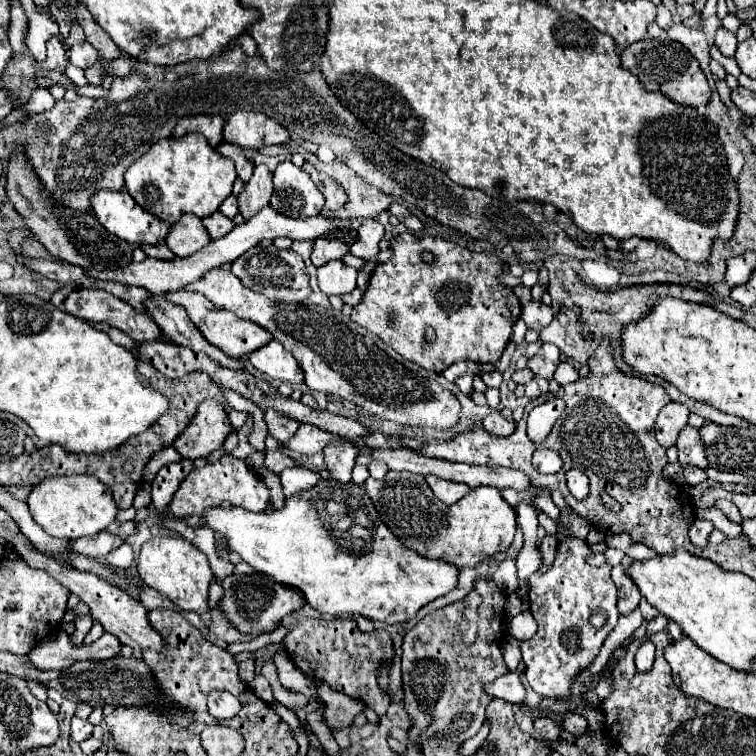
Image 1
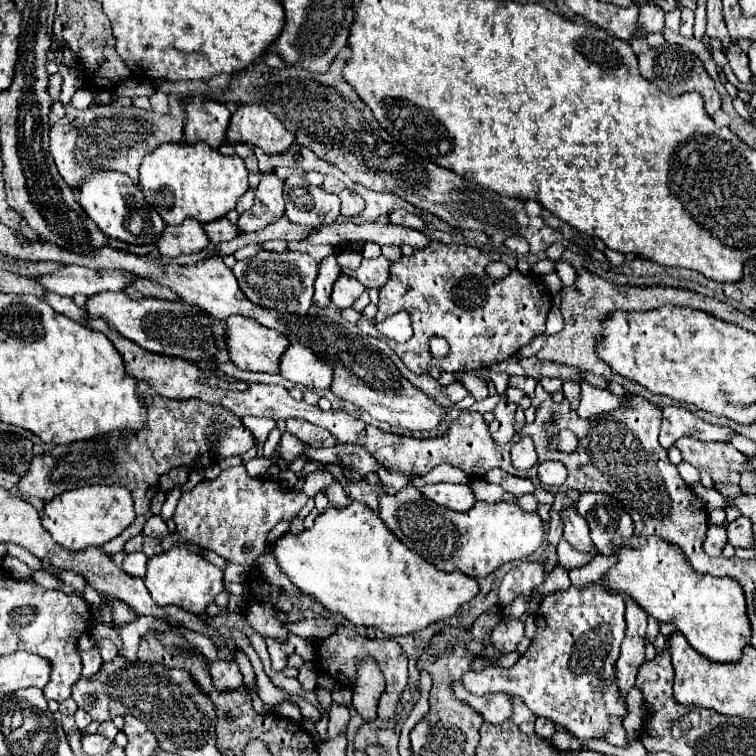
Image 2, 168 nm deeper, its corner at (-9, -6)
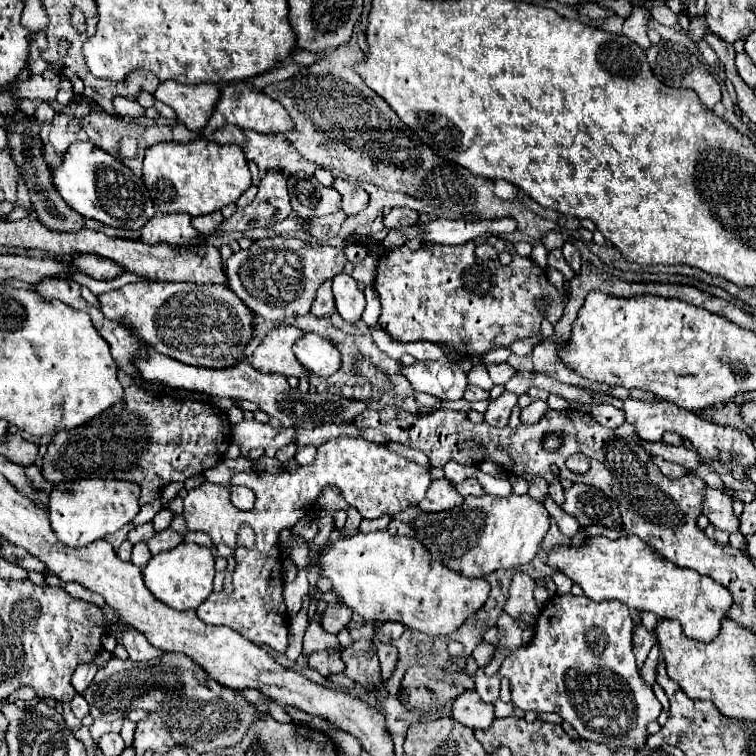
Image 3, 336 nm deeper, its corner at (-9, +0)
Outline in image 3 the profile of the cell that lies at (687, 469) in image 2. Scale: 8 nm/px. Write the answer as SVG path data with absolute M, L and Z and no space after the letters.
M655 458L655 462L657 462L659 470L661 470L665 476L669 476L669 478L681 478L681 476L687 474L687 468L681 466L681 464L667 462L667 460L663 460L663 458Z

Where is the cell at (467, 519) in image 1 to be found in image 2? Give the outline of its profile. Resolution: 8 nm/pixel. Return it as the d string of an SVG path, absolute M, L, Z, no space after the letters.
M377 486L377 490L381 498L379 516L385 526L409 550L435 564L437 570L459 570L471 578L485 578L505 562L525 560L545 542L543 522L537 512L525 512L513 502L475 502L467 512L453 512L423 498L413 486L399 490L397 496L387 496L381 486Z

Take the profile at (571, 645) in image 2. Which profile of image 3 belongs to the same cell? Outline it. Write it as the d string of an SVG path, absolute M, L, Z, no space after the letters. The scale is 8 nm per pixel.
M555 594L543 606L537 616L533 640L525 646L525 650L515 650L505 658L501 668L487 676L483 668L477 668L473 674L475 690L485 702L495 702L499 698L501 680L509 682L513 704L525 712L557 712L565 722L569 722L581 738L605 744L609 748L641 748L647 740L647 724L657 720L661 714L661 704L655 698L651 686L647 686L635 666L635 654L631 648L631 630L633 618L625 604L617 600L603 600L593 602L587 596L573 596L573 594Z

